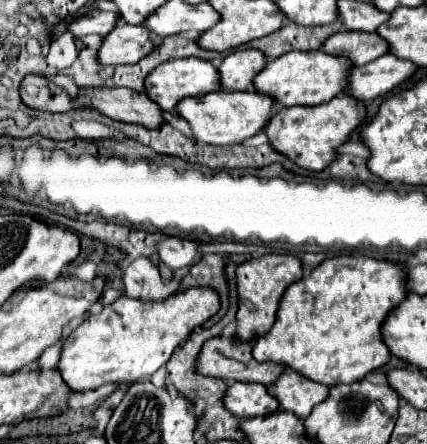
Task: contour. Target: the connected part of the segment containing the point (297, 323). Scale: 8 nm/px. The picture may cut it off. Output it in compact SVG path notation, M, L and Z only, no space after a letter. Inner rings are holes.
M334 256L286 288L276 322L252 346L258 362L284 364L304 378L334 386L362 380L390 358L382 342L382 322L406 298L404 266L366 256Z

